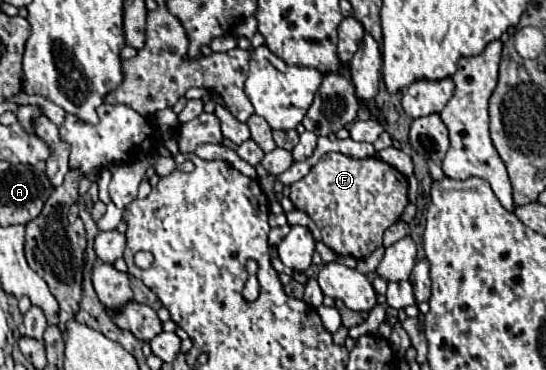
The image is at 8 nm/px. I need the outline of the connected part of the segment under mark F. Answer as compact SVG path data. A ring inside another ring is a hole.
M324 154L310 172L290 188L294 208L310 216L320 230L320 240L338 256L352 258L370 256L382 244L384 230L400 220L408 204L406 176L376 156L356 160L346 154Z

